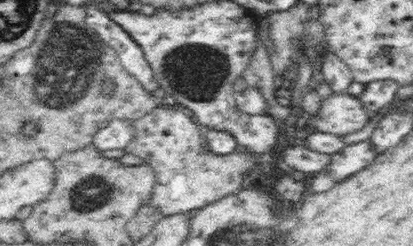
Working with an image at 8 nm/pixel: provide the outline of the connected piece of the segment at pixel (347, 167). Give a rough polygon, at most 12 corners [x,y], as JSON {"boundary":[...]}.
{"boundary":[[370,140],[332,154],[325,172],[340,182],[372,165],[379,152]]}

